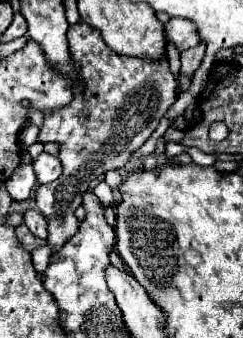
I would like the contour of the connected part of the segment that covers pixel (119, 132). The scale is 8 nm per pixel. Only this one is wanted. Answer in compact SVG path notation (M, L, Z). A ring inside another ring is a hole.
M77 22L67 32L69 50L77 64L79 76L85 82L85 92L75 94L73 102L63 110L45 116L39 132L39 142L59 142L63 174L35 190L35 204L49 220L49 244L53 250L77 232L77 218L73 212L81 204L81 196L97 182L107 170L121 168L129 154L135 152L153 134L167 108L177 100L177 82L169 70L169 62L147 62L141 58L125 58L111 52L99 30Z

